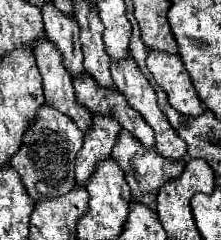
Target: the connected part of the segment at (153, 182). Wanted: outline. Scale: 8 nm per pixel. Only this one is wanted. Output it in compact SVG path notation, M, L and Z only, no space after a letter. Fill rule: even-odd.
M120 128L120 134L116 138L116 146L112 150L112 156L118 160L118 164L122 166L124 174L126 174L126 182L130 184L132 198L136 198L138 202L148 204L152 210L156 210L158 188L166 180L178 178L184 170L182 162L170 162L170 158L162 158L154 146L150 150L146 150L146 146L142 146L142 142L138 142L136 138L130 138L130 134L126 134L126 130L122 130L122 128Z

